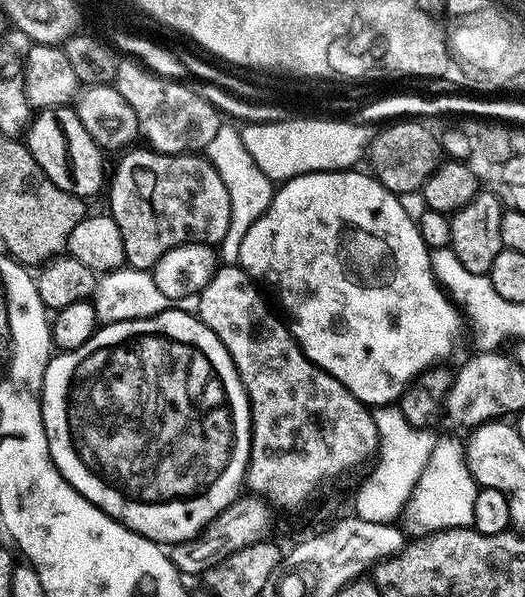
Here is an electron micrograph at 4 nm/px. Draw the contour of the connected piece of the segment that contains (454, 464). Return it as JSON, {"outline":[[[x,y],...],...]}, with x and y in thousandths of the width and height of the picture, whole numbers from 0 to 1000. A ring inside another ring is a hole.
{"outline":[[[836,730],[762,864],[768,891],[783,901],[802,901],[827,889],[891,883],[903,874],[905,834],[912,816],[890,786],[886,744],[865,732]]]}

